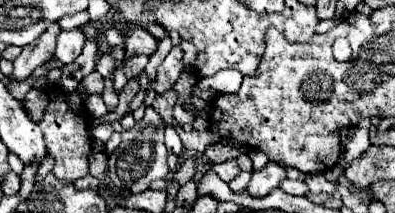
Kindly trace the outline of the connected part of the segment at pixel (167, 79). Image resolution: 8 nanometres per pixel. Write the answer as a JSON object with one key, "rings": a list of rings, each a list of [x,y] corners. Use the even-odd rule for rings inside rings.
{"rings":[[[172,47],[172,51],[166,55],[166,59],[158,65],[156,79],[150,81],[146,73],[140,73],[136,79],[140,83],[142,91],[154,91],[154,93],[164,93],[174,87],[174,83],[180,79],[182,73],[182,49]]]}

